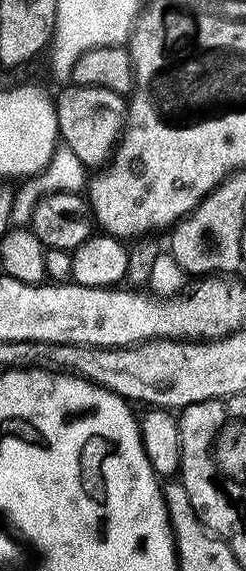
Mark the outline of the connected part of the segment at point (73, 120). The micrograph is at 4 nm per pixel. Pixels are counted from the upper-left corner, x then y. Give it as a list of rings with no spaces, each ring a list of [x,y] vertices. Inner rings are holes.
[[[74,83],[73,91],[67,90],[66,87],[60,88],[59,91],[59,97],[57,93],[54,103],[62,144],[71,147],[86,167],[106,166],[125,129],[125,105],[120,94],[96,85]]]

